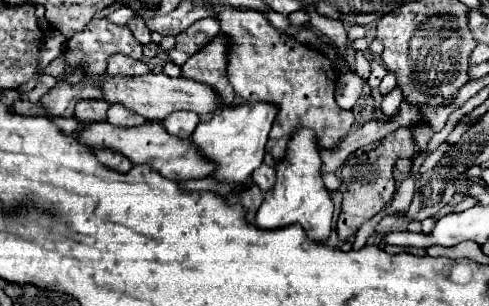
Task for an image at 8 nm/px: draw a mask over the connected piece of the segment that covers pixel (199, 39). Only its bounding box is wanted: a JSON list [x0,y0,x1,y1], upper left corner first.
[167,18,219,66]

